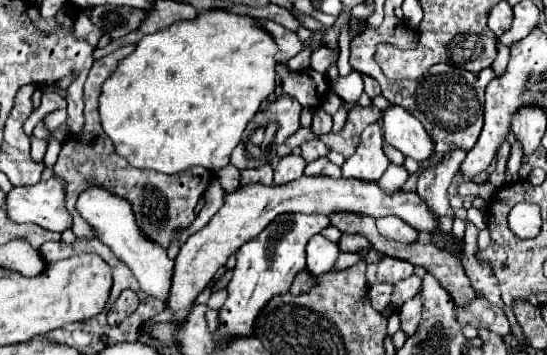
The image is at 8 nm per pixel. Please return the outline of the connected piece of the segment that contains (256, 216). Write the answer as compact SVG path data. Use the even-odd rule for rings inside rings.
M299 177L297 181L291 181L287 185L279 187L265 187L265 185L247 185L241 187L237 193L227 193L225 195L225 205L219 209L217 215L195 235L187 239L187 243L181 247L177 259L175 259L175 269L173 269L173 279L171 279L171 289L167 297L167 309L173 311L173 323L179 327L189 311L193 309L193 303L197 295L211 283L213 275L227 263L227 259L247 241L257 237L277 215L281 213L337 213L337 211L353 211L353 213L363 213L371 217L387 217L395 215L415 227L417 231L429 231L437 233L437 219L431 217L427 207L421 203L417 193L405 193L397 191L393 195L385 195L377 183L365 183L365 181L345 181L343 177L331 179L331 177Z

